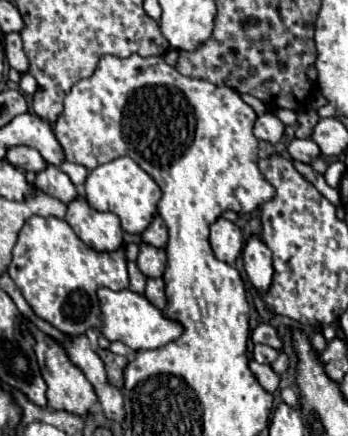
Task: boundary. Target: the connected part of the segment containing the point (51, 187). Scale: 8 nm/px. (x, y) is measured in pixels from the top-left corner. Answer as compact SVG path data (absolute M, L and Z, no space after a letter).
M49 165L49 169L37 173L35 183L43 193L63 201L65 205L69 205L71 201L75 201L79 197L79 189L73 185L73 181L55 165Z

